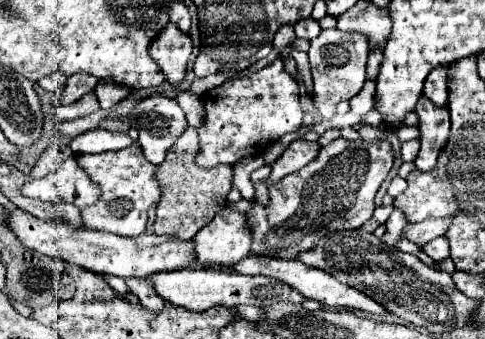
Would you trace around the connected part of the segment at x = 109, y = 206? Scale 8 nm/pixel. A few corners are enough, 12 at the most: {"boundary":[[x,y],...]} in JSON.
{"boundary":[[130,148],[76,154],[102,186],[82,210],[90,230],[146,232],[158,166]]}

